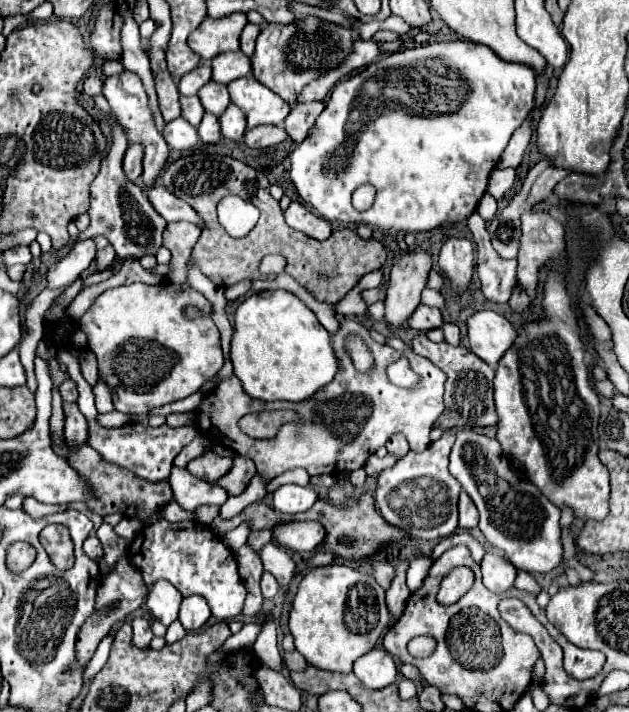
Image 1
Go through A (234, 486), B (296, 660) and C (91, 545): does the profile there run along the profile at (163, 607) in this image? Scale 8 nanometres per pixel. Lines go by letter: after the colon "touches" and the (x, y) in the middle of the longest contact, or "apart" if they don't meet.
A: apart
B: apart
C: apart

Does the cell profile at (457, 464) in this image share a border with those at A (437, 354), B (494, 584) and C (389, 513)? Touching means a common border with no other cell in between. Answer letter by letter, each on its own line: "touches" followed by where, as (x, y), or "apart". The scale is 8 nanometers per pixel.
A: touches (464, 427)
B: touches (506, 558)
C: touches (448, 463)

